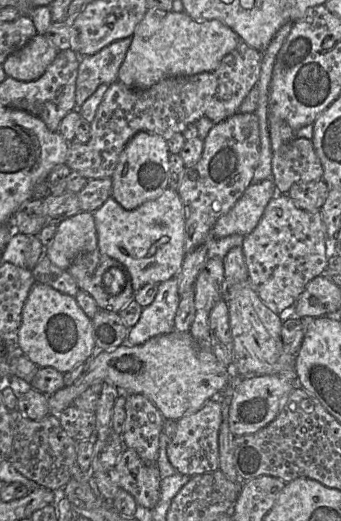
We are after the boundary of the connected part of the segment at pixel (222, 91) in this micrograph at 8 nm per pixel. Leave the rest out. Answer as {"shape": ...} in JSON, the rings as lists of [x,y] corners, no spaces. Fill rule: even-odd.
{"shape":[[[241,40],[213,71],[165,78],[144,90],[131,89],[115,81],[109,85],[90,123],[90,139],[86,143],[71,141],[65,164],[88,181],[111,178],[121,152],[136,133],[146,131],[168,140],[202,117],[209,118],[214,124],[226,120],[239,111],[243,100],[257,84],[262,56]]]}

